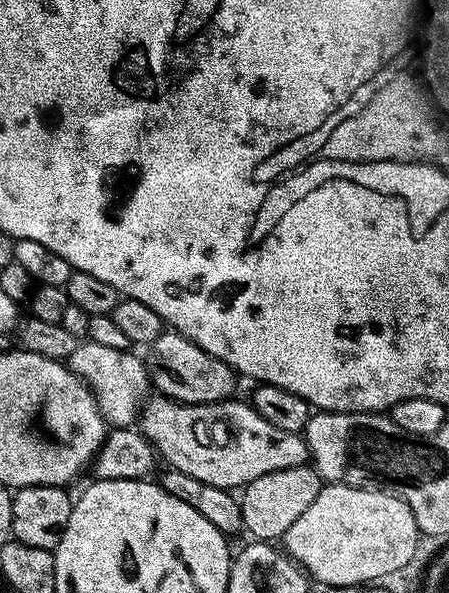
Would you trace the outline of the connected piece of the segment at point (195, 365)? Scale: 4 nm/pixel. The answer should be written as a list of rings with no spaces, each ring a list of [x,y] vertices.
[[[174,330],[163,331],[150,344],[149,351],[151,351],[151,356],[148,357],[147,365],[150,372],[150,381],[154,389],[164,397],[185,403],[211,403],[226,401],[234,395],[232,392],[235,388],[235,380],[237,380],[236,371],[232,370],[225,361],[219,360],[211,353],[204,352],[189,338],[183,337],[180,332]]]

